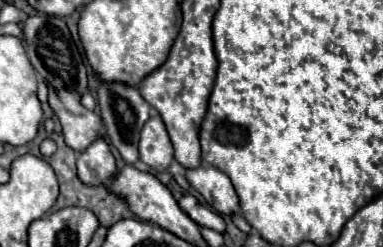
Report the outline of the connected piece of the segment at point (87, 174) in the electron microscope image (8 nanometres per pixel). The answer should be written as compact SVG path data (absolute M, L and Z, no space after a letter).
M101 137L95 141L87 151L77 155L77 177L81 183L95 187L99 183L105 183L111 179L111 175L117 171L115 157L109 151L109 145Z

